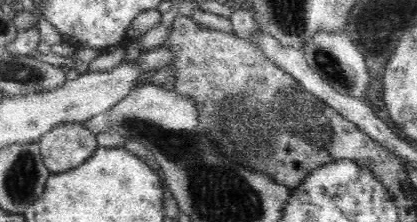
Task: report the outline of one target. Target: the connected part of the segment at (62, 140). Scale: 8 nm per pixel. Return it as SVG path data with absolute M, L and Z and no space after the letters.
M66 123L47 132L39 141L45 167L52 173L61 173L87 161L98 147L97 136L81 123Z

